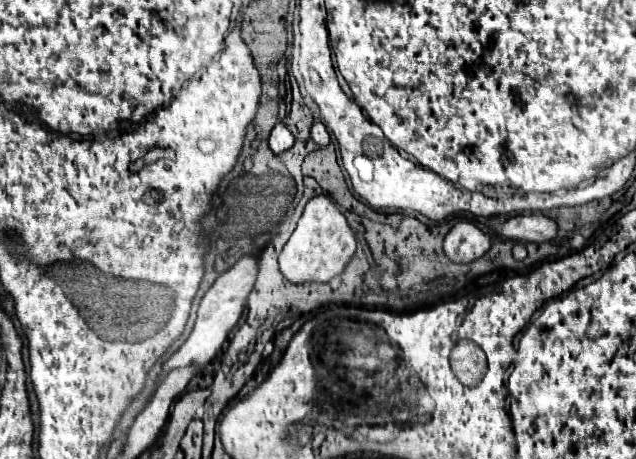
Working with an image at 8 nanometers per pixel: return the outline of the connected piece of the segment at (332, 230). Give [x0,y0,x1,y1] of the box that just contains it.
[279,194,357,284]

